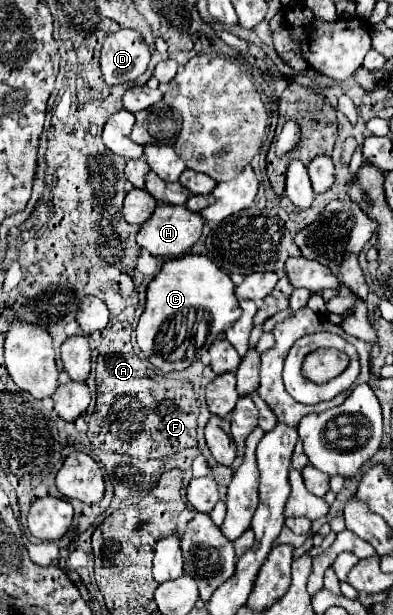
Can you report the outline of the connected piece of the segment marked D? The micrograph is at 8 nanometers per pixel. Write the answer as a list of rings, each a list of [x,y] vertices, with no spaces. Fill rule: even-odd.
[[[120,29],[106,37],[100,65],[108,85],[120,85],[138,79],[150,61],[148,45],[134,29]]]

